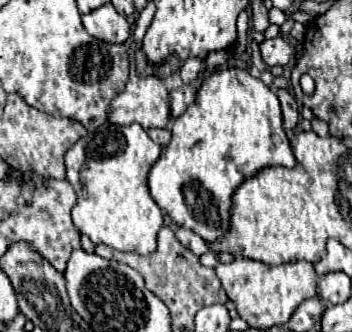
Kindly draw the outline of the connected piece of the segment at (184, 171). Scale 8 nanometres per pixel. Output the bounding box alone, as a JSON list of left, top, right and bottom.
[149,69,297,243]

